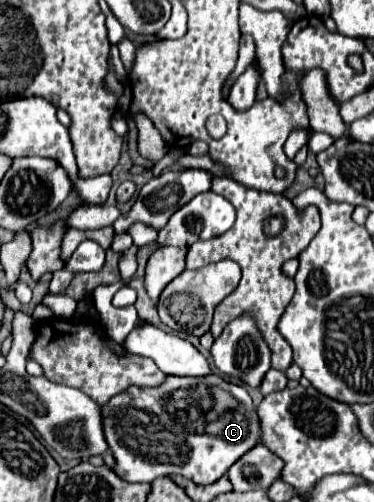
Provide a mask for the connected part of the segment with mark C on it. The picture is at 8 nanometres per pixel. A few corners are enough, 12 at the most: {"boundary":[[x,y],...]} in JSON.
{"boundary":[[169,376],[103,406],[127,482],[217,482],[259,444],[249,392]]}

